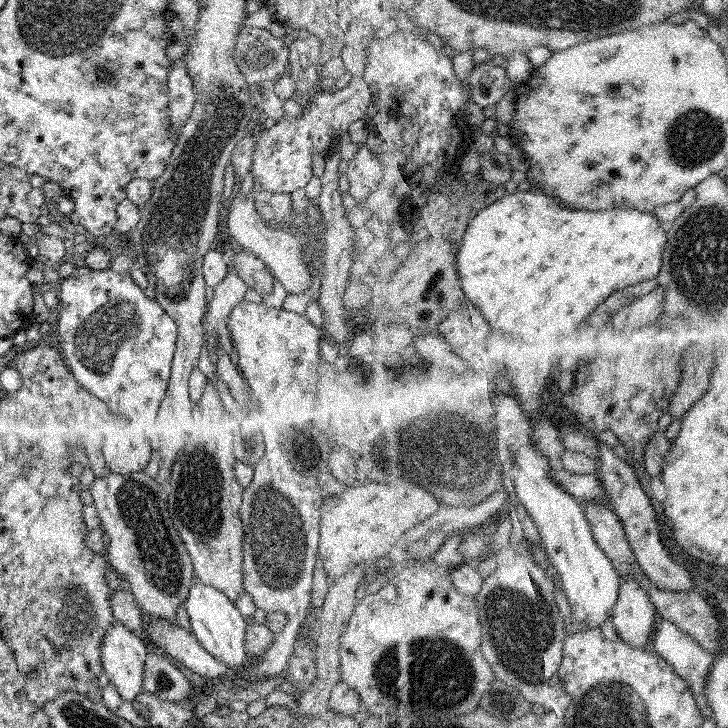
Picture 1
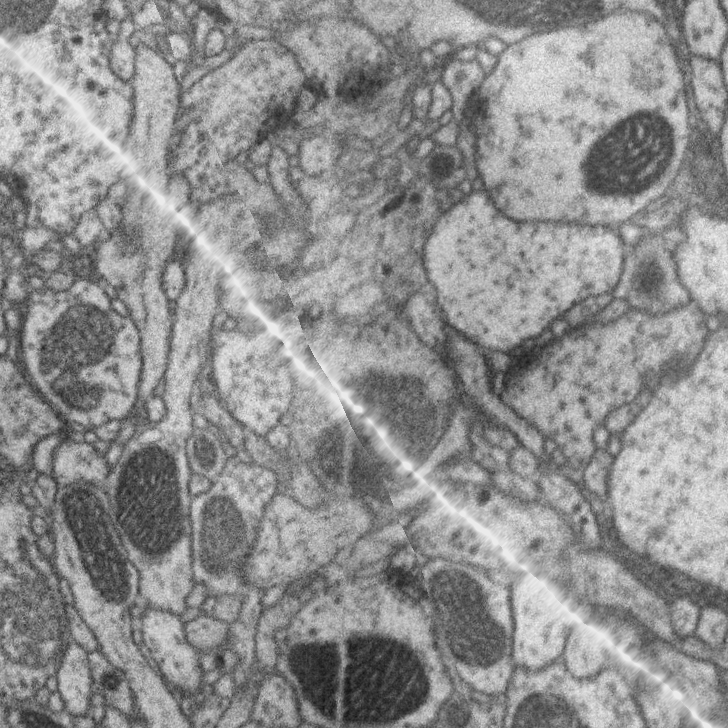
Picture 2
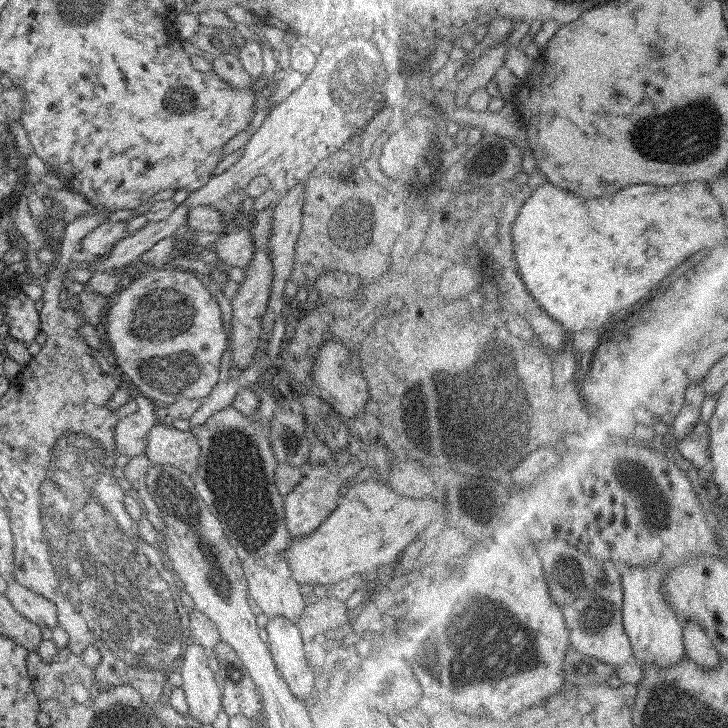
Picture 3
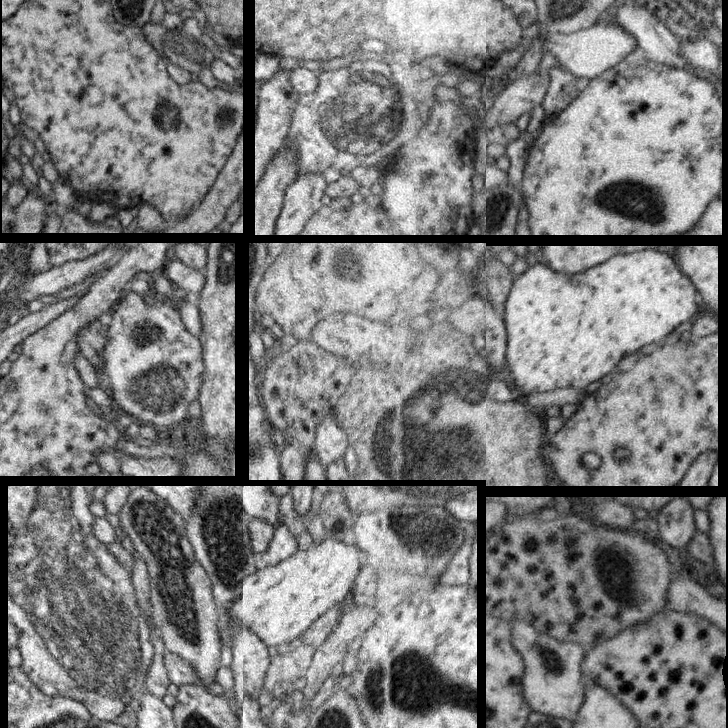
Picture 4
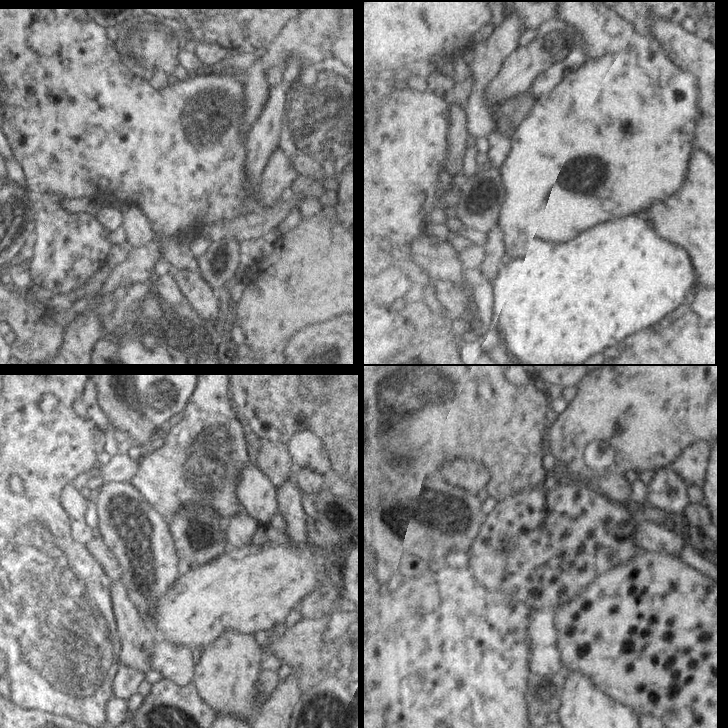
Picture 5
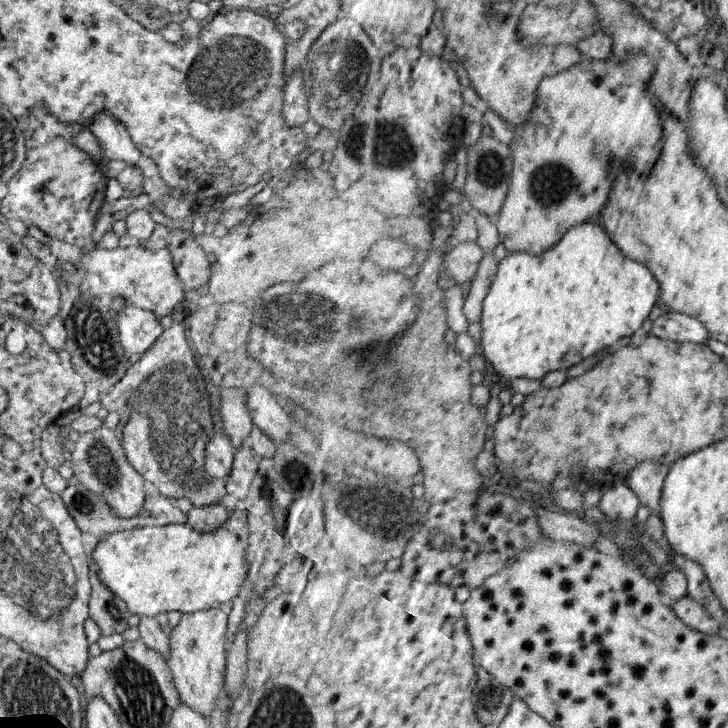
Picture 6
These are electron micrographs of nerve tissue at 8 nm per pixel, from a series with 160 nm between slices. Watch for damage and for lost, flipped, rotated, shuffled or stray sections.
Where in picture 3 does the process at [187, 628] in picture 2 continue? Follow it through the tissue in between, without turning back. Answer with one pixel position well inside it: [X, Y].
[327, 613]

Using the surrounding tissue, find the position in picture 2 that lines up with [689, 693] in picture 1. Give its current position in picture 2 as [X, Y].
[642, 708]

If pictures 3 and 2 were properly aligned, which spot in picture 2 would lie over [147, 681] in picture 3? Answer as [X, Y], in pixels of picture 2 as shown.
[28, 693]

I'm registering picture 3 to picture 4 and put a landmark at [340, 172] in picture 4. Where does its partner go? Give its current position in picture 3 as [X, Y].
[342, 143]

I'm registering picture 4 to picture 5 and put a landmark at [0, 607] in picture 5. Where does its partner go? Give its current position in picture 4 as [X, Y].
[27, 600]

